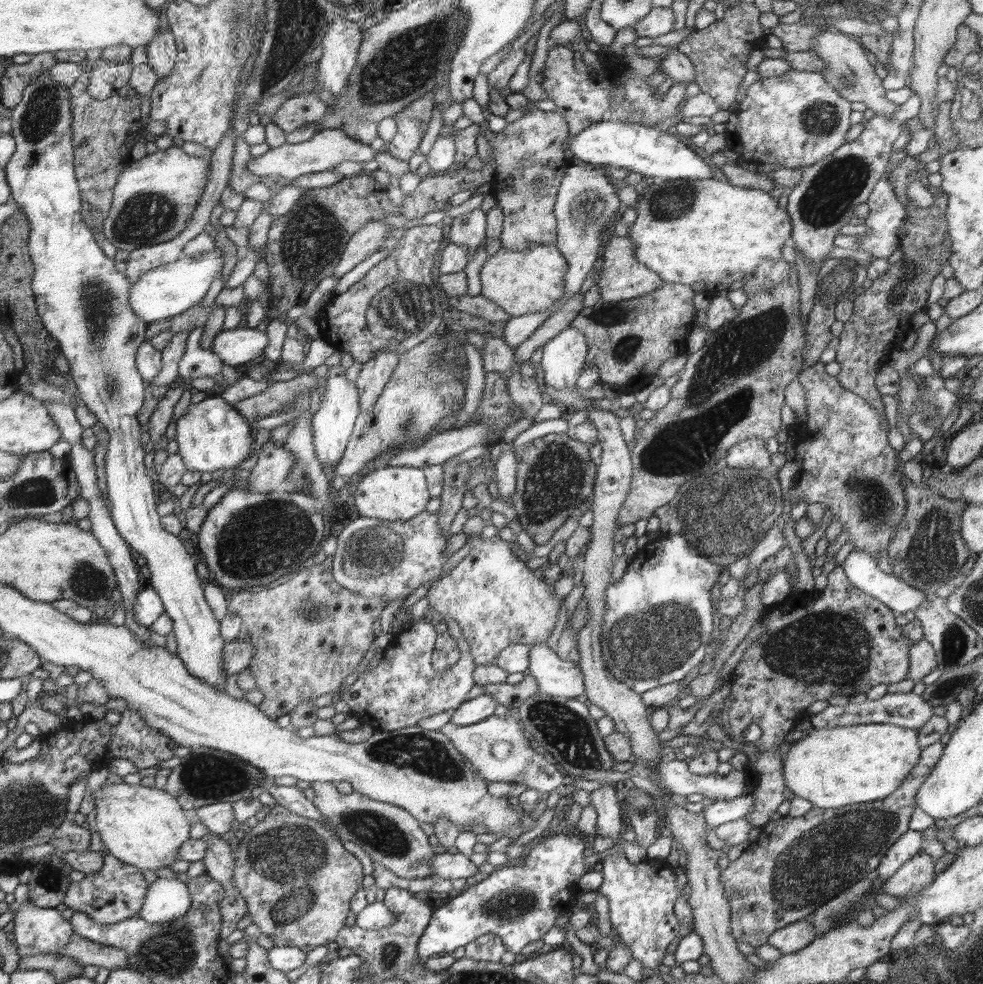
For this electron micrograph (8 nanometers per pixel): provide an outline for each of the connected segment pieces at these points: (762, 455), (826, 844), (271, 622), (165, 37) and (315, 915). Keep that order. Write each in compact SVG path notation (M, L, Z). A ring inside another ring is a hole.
M754 437L739 442L725 454L728 467L758 469L766 468L772 460L772 453L766 450L766 442L762 438Z
M940 741L922 749L920 762L914 765L913 772L886 798L832 810L813 807L800 818L787 815L763 826L758 838L738 859L730 861L728 867L722 869L720 874L731 910L731 933L736 942L747 942L754 947L762 946L778 929L801 921L846 888L866 879L868 872L881 864L890 846L909 830L909 821L916 806L914 795L926 781L926 777L932 774L944 749L945 745Z
M326 557L321 564L302 567L281 581L270 585L244 589L230 589L226 594L227 612L238 613L242 617L241 630L237 636L240 642L250 642L254 646L254 657L248 665L254 674L257 690L264 693L259 708L266 716L276 721L288 715L306 700L315 700L322 694L338 691L338 686L346 676L356 671L366 650L374 640L372 626L384 610L386 602L382 595L365 597L348 590L332 578L332 559Z
M172 31L156 33L154 40L150 41L147 48L148 65L156 71L156 78L166 78L176 64L176 41Z
M276 804L270 813L263 813L251 822L250 832L234 850L234 886L237 896L244 897L252 923L260 928L275 945L298 947L310 952L316 946L328 944L339 936L346 916L350 914L350 898L362 888L362 864L344 847L340 837L334 837L330 830L313 819L295 814Z

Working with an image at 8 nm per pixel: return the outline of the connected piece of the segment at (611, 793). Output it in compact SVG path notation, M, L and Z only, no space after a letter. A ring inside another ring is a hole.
M597 786L590 792L590 796L597 815L596 835L616 840L621 836L624 813L622 802L618 799L614 786Z

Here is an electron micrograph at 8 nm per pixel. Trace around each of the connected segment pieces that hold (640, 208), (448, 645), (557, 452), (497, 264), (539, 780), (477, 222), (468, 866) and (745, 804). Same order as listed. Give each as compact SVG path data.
M656 177L652 185L641 187L635 207L638 217L629 226L627 238L633 243L636 258L665 282L690 286L709 299L750 275L767 258L782 258L780 248L793 230L789 214L778 208L778 202L770 194L714 178L662 180Z
M429 609L422 620L433 623L433 626L437 630L437 642L436 651L433 654L433 666L435 670L444 671L450 668L450 666L456 664L456 661L460 659L460 650L458 650L458 644L456 640L450 636L448 625L445 622L445 618L434 609Z
M551 433L534 439L516 449L518 456L518 474L516 492L511 496L513 507L517 512L521 527L531 537L532 543L536 545L546 544L552 535L568 516L574 514L576 508L580 508L586 498L591 498L596 478L596 464L592 461L589 446L576 438L571 438L566 433Z
M534 244L522 251L501 247L482 266L480 294L506 310L510 317L537 313L554 307L556 301L566 293L567 273L568 264L555 245Z
M515 711L506 719L494 715L466 727L444 724L439 732L445 734L458 753L464 756L466 762L486 781L524 783L539 794L556 792L556 788L564 784L566 773L524 732Z
M481 208L456 216L450 225L450 243L464 246L475 255L487 239L487 213Z
M438 853L432 856L430 867L434 871L434 876L451 881L458 878L468 878L468 876L476 877L478 866L470 861L470 857L466 857L463 853Z
M751 793L742 794L734 800L708 801L704 804L701 816L710 827L745 819L753 808L754 798Z

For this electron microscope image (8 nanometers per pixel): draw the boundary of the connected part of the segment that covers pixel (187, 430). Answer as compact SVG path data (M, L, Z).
M207 395L197 404L190 404L185 414L176 422L175 438L178 453L187 470L214 472L214 470L233 469L252 456L252 430L250 423L232 405L220 396Z

